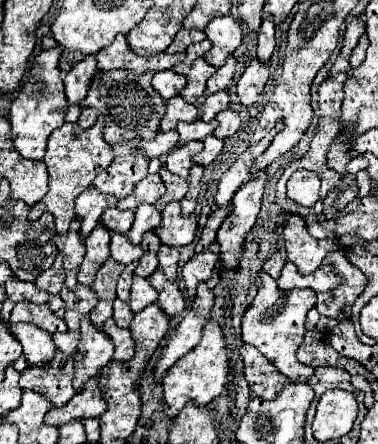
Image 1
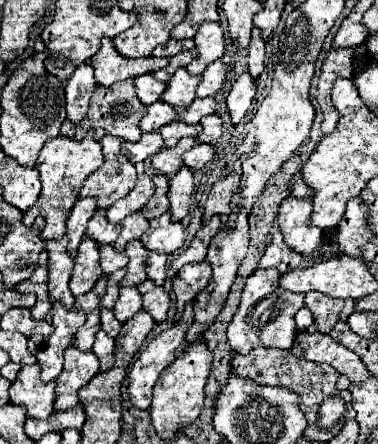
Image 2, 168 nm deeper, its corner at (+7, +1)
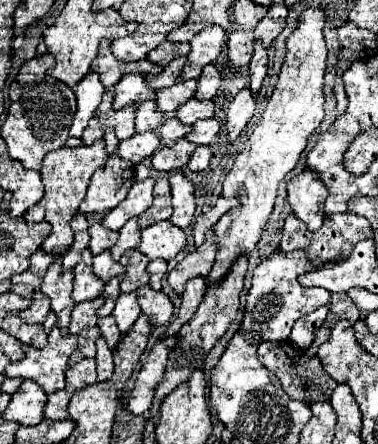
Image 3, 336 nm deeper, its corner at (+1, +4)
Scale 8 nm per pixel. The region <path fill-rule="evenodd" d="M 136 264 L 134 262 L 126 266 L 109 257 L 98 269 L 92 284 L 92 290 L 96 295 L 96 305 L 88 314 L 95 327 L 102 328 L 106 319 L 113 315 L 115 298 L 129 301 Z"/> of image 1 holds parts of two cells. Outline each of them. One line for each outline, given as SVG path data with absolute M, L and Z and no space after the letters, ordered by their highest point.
M109 257L95 274L92 290L96 295L96 305L88 316L97 328L102 328L106 319L113 315L118 278L125 266Z
M136 262L131 263L123 268L121 275L119 275L116 294L121 301L128 302L130 299L130 289L132 286L132 277L136 269Z

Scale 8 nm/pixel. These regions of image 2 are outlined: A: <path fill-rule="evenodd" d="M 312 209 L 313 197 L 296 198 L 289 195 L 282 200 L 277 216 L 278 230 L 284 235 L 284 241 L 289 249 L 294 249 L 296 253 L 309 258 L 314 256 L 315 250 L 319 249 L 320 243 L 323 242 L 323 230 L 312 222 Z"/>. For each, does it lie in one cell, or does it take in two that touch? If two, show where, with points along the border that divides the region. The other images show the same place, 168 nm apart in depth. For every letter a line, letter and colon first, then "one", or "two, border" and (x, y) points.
A: one

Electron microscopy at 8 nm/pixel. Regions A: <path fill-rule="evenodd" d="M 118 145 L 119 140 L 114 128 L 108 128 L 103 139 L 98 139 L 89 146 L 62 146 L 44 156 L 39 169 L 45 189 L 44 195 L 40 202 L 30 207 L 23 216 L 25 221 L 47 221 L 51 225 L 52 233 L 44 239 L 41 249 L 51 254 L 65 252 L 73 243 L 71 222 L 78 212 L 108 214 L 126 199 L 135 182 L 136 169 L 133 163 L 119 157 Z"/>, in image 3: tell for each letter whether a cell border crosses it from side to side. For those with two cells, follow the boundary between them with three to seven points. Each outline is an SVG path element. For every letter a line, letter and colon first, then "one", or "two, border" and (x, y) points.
A: two, border (103, 139), (107, 159), (91, 175), (86, 192), (78, 207), (79, 211)

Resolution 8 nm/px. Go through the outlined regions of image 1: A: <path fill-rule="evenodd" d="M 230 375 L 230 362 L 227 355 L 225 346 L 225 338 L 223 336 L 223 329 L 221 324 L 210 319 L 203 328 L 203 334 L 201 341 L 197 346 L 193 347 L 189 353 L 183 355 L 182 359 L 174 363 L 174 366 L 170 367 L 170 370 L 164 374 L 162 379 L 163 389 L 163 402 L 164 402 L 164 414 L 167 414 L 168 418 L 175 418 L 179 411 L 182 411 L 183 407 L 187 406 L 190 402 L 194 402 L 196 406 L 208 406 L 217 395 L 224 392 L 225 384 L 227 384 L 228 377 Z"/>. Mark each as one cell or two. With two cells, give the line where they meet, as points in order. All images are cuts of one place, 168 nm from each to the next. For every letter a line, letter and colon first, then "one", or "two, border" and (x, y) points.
A: one

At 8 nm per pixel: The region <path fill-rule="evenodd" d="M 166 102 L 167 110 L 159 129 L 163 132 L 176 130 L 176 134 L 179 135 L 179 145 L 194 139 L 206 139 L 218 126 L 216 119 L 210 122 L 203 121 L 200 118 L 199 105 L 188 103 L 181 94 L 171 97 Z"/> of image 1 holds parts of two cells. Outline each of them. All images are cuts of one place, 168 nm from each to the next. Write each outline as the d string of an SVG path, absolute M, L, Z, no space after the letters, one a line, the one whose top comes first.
M181 94L171 97L166 102L167 110L160 123L160 131L175 130L179 122L200 121L201 112L199 105L188 103Z
M216 119L210 122L200 121L179 122L175 127L176 134L179 135L179 145L184 145L188 141L206 139L207 136L212 135L218 126Z

